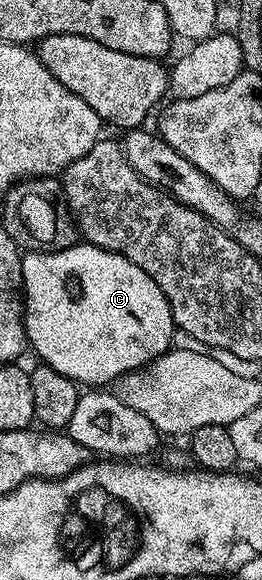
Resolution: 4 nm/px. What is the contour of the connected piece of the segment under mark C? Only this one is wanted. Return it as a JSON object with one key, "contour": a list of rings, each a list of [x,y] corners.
{"contour":[[[85,242],[76,243],[71,248],[65,248],[59,252],[26,252],[22,258],[22,290],[24,293],[26,338],[29,347],[32,349],[32,352],[34,348],[35,354],[39,356],[37,359],[41,363],[47,364],[48,367],[60,374],[64,374],[79,386],[113,385],[119,376],[128,372],[135,372],[137,368],[145,368],[157,356],[162,356],[166,352],[171,351],[176,325],[172,318],[172,310],[170,309],[168,298],[164,298],[160,286],[156,286],[156,282],[152,282],[152,278],[148,274],[144,274],[144,270],[140,270],[140,266],[136,266],[136,262],[124,258],[118,252],[109,252],[103,248],[96,247],[94,244]]]}

